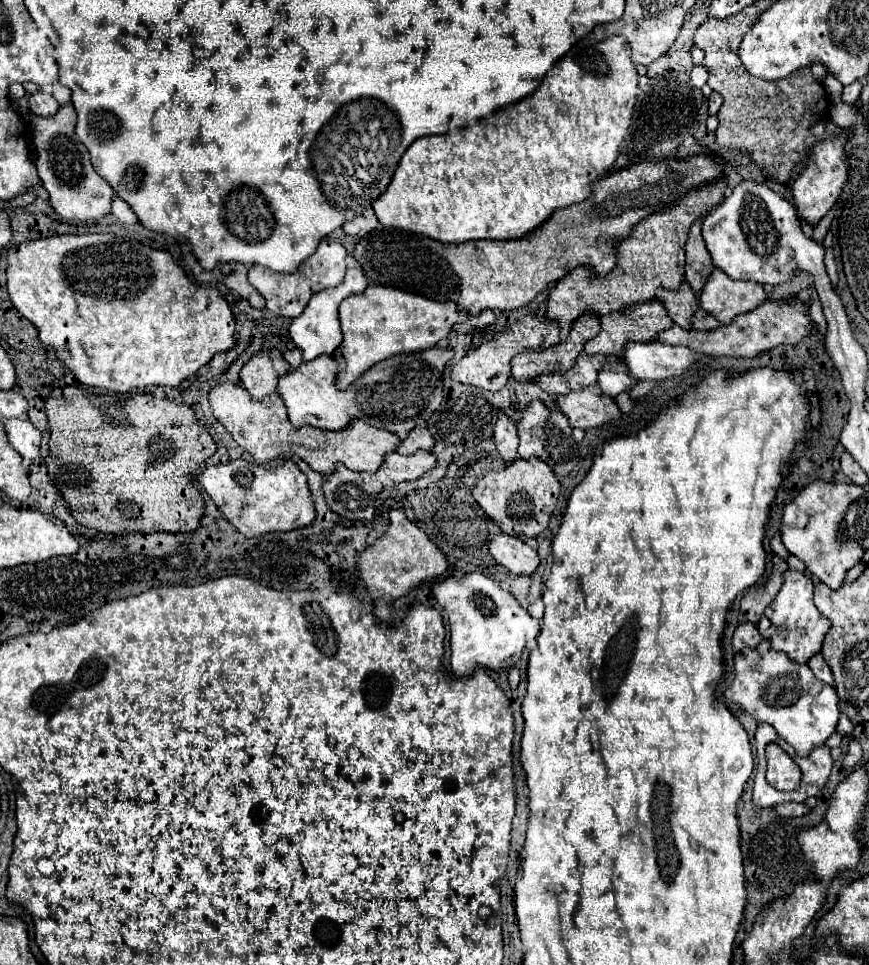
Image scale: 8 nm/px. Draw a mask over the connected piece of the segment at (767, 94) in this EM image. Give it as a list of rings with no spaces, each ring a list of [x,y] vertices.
[[[755,2],[739,14],[733,14],[731,18],[707,18],[695,32],[695,46],[705,50],[703,66],[709,70],[707,84],[723,96],[723,106],[717,112],[717,144],[743,152],[751,160],[751,164],[769,180],[791,184],[793,170],[807,162],[807,150],[815,142],[809,126],[827,116],[829,98],[823,84],[811,76],[809,68],[797,70],[795,74],[775,82],[747,76],[737,56],[737,48],[751,24],[769,6],[771,2]]]

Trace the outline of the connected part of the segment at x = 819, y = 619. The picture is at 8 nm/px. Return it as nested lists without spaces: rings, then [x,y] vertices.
[[[789,570],[785,574],[785,584],[775,596],[775,600],[765,608],[759,624],[759,632],[763,638],[771,640],[771,646],[775,650],[783,650],[789,654],[791,660],[805,664],[813,654],[821,650],[823,636],[831,628],[831,622],[815,608],[813,604],[813,584],[811,578],[797,570]]]

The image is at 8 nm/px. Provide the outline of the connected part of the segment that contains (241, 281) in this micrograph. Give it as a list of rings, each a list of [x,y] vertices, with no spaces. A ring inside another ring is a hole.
[[[235,262],[235,264],[233,264],[233,272],[223,278],[223,284],[225,284],[229,290],[235,290],[235,292],[239,292],[243,298],[247,298],[251,306],[255,306],[255,308],[265,308],[263,296],[247,282],[247,266],[245,266],[245,264]]]

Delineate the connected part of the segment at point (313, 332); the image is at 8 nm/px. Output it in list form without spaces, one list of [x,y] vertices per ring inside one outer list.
[[[357,266],[357,268],[347,270],[347,274],[339,286],[325,288],[311,298],[311,302],[307,304],[303,314],[297,316],[289,328],[291,340],[303,350],[303,360],[313,360],[321,354],[331,354],[341,344],[341,326],[339,326],[339,310],[337,308],[347,296],[361,294],[365,288],[367,288],[367,278],[365,278],[363,270]]]

